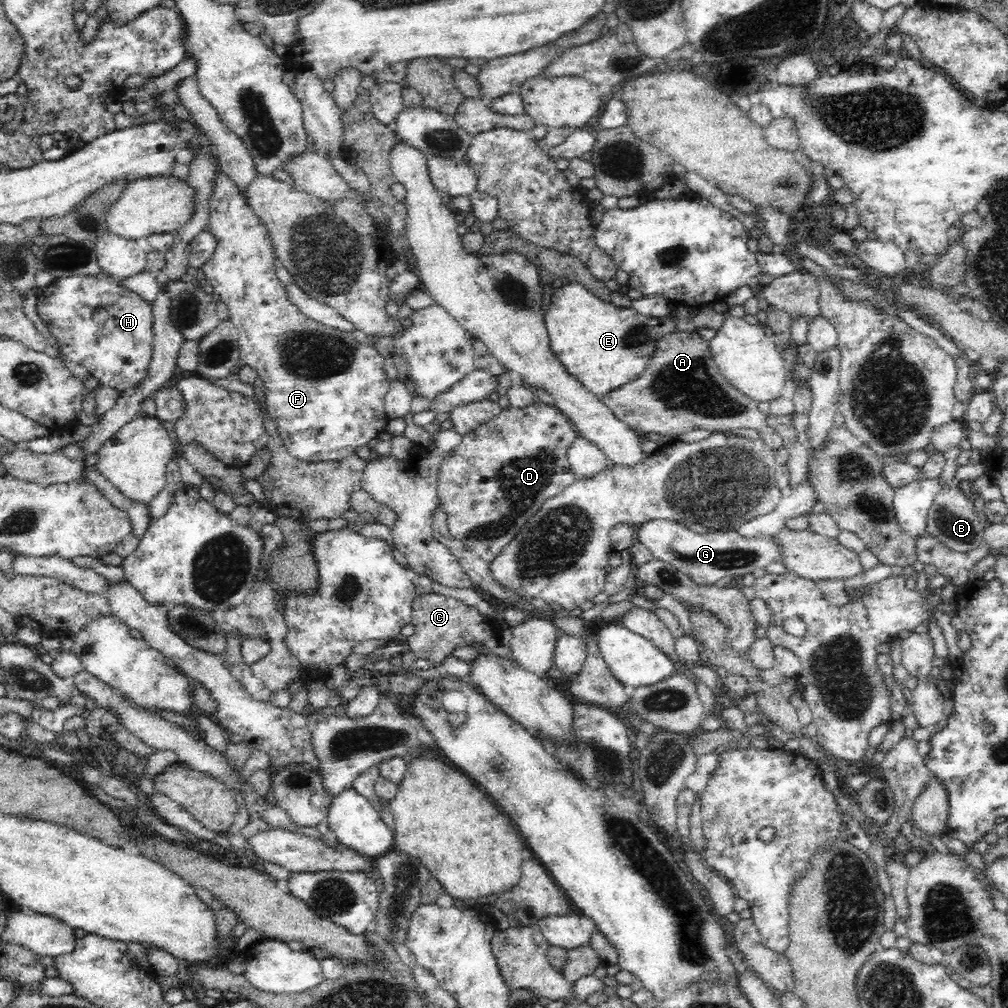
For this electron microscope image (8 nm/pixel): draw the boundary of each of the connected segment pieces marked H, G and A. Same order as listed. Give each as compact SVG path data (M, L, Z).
M102 270L96 276L82 274L54 279L46 288L36 290L36 296L38 315L58 340L60 355L88 369L98 379L99 385L122 392L138 388L148 378L154 354L153 310L142 296L128 290L116 277Z
M653 520L639 525L637 540L651 550L654 559L675 566L698 584L719 583L724 576L757 575L763 573L768 564L783 559L783 545L779 544L776 535L761 533L748 536L736 528L696 533L681 523Z
M698 329L691 332L666 334L658 342L656 352L648 362L645 372L642 372L636 380L629 381L608 393L601 398L603 404L606 404L606 407L610 408L616 417L643 436L650 432L656 432L660 436L667 434L679 436L696 428L705 428L711 433L734 433L738 428L752 428L758 431L760 438L767 443L769 453L782 448L782 437L767 424L768 414L764 414L754 400L750 400L748 396L729 384L727 379L724 379L716 361L712 359L710 342L702 340Z

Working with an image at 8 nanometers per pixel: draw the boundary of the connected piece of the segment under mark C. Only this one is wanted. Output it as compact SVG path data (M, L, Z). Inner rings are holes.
M443 590L416 595L413 600L411 622L415 627L415 632L412 636L407 636L409 648L413 651L416 659L428 659L434 663L442 662L456 648L484 646L487 642L491 646L497 644L498 636L504 629L496 627L490 618L485 618L473 606L450 597Z

